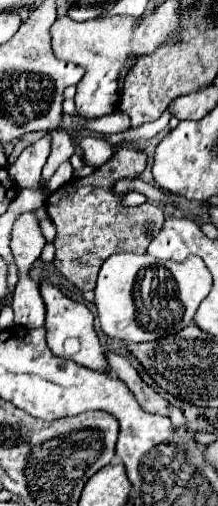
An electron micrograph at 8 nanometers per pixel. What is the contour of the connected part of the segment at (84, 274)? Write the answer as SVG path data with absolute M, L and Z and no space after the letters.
M121 146L111 162L95 170L87 178L73 178L59 190L51 192L45 210L57 226L57 236L53 240L57 254L57 270L81 292L93 290L97 282L97 272L101 264L117 252L143 254L149 242L161 232L165 216L153 206L123 206L125 194L115 194L113 186L117 180L133 180L147 166L147 154L133 146Z

